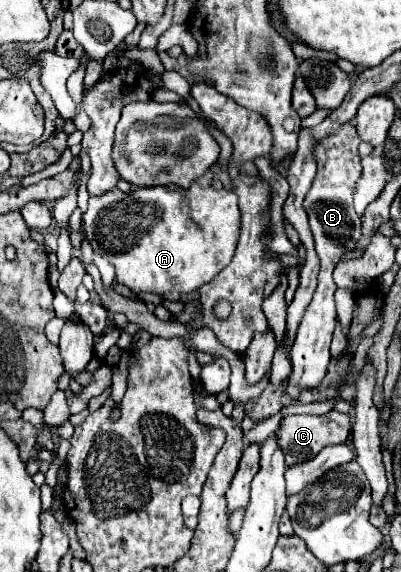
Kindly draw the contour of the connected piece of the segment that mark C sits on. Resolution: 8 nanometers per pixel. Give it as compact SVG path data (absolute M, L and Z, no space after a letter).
M330 410L324 416L286 416L286 418L282 418L280 428L276 430L276 438L278 438L280 448L284 450L286 468L290 468L294 464L302 464L302 462L314 458L324 446L346 442L350 432L352 432L352 416Z

